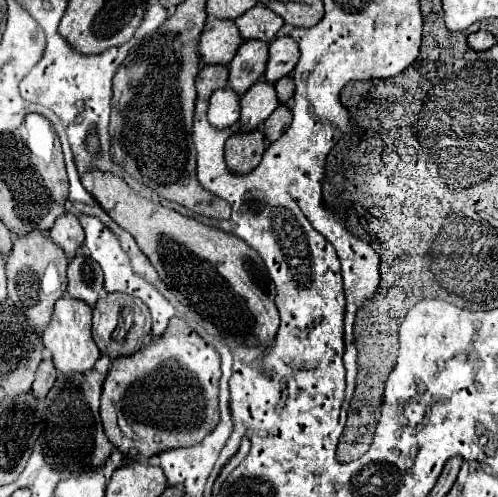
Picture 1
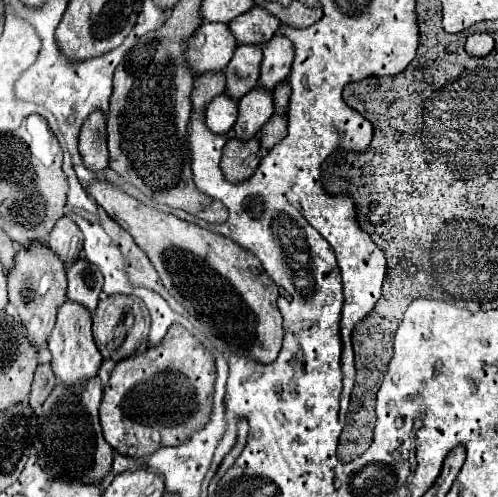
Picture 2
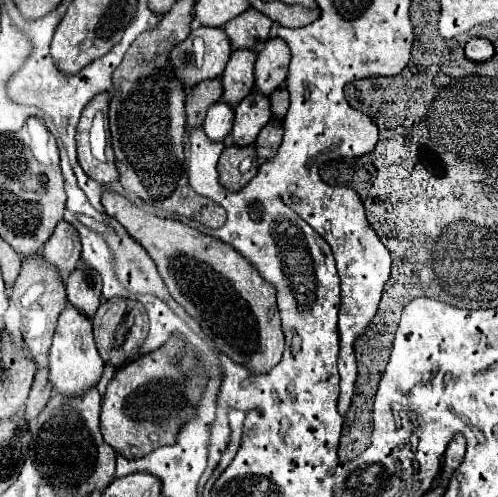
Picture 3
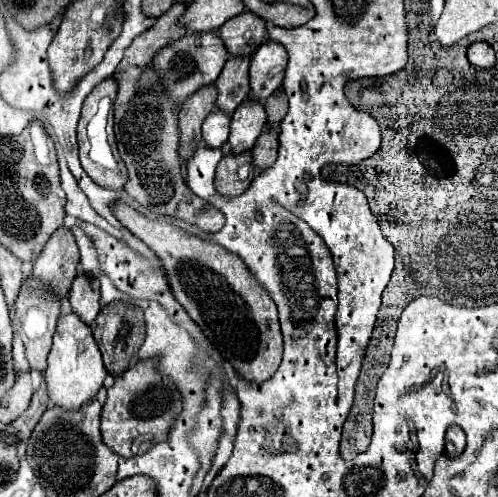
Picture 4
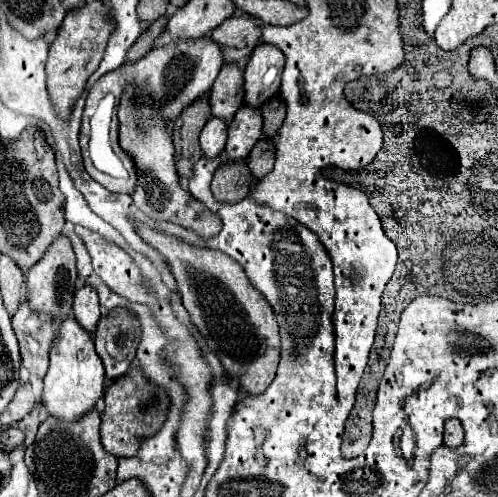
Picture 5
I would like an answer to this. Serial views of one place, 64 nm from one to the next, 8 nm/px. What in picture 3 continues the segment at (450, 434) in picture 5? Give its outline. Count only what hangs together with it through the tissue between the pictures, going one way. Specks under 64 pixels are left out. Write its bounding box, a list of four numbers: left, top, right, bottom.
[444,434,466,478]

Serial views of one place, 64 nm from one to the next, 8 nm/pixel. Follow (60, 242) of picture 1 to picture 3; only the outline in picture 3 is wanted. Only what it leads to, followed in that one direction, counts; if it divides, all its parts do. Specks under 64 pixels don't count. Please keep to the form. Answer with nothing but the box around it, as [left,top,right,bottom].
[42,222,80,280]

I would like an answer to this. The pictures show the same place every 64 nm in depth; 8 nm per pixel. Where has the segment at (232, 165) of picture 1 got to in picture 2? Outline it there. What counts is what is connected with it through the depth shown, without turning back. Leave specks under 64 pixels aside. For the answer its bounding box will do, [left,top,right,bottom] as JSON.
[220,138,260,182]

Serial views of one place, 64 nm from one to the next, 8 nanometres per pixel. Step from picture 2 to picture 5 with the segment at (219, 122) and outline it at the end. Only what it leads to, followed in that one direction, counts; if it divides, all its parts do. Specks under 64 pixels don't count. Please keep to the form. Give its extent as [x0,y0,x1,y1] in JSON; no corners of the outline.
[200,118,226,158]

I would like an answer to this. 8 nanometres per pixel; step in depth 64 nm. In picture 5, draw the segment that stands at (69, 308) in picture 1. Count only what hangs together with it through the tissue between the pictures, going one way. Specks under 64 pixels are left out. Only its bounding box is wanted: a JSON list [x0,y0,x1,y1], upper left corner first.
[42,320,104,422]

